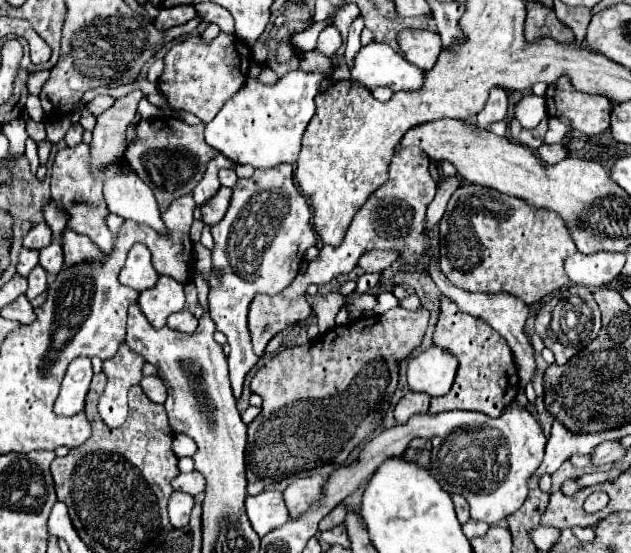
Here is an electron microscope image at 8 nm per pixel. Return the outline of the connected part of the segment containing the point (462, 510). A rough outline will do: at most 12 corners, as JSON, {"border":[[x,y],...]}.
{"border":[[451,494],[461,524],[469,516],[469,504],[461,494]]}

